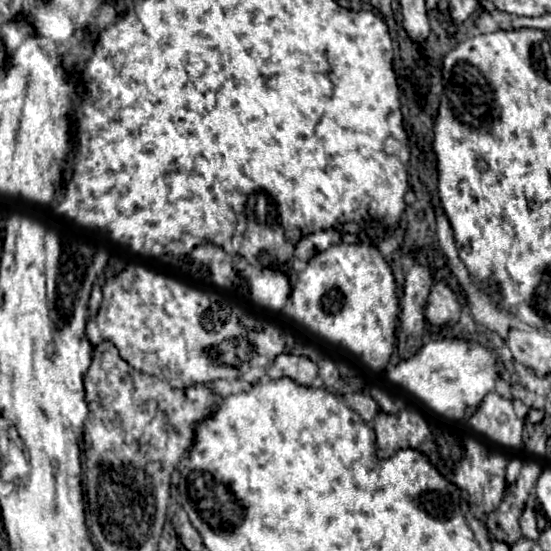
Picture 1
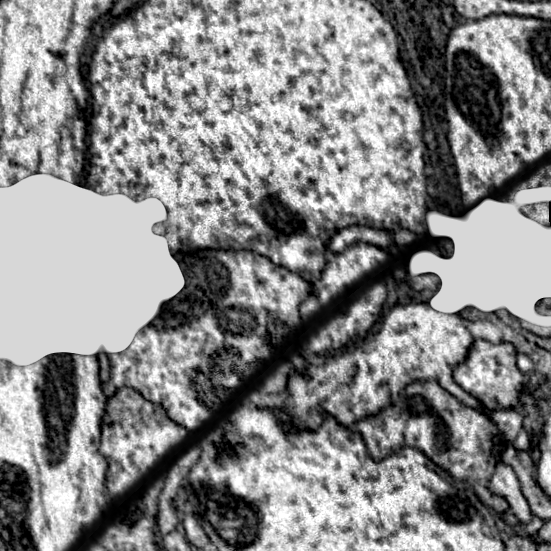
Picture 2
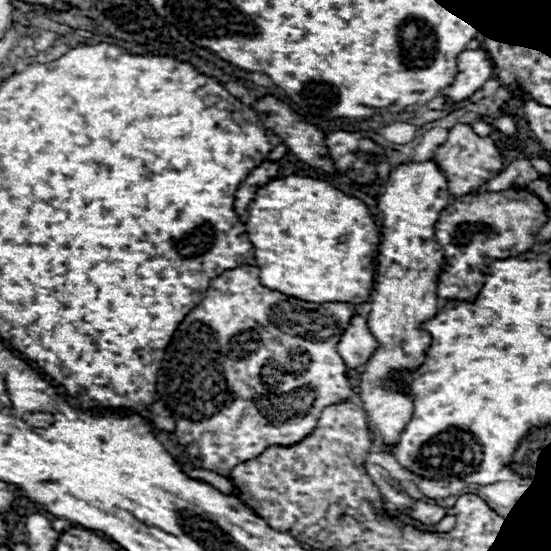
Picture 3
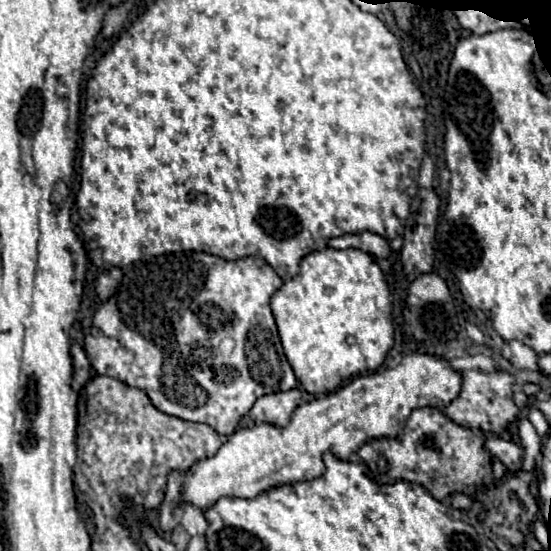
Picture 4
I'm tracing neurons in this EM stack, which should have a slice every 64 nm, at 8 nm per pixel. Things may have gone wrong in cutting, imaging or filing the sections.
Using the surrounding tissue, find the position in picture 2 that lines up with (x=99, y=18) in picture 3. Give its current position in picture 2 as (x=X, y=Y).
(x=411, y=7)

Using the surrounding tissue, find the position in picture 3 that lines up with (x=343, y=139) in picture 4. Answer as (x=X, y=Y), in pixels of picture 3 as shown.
(x=164, y=138)

